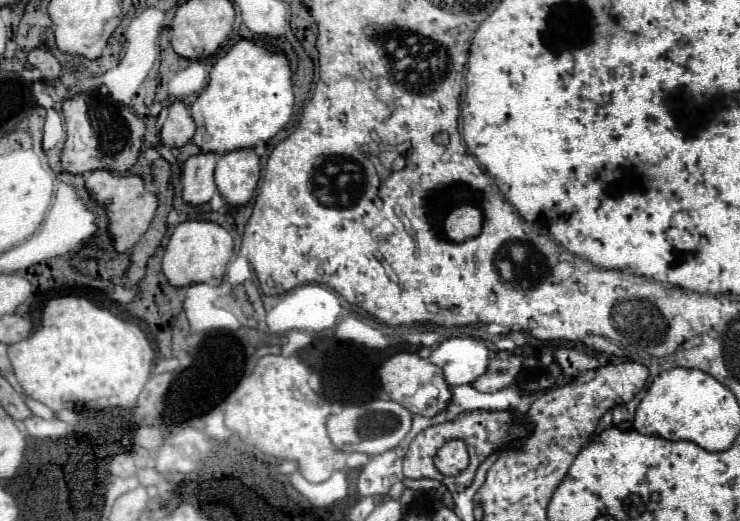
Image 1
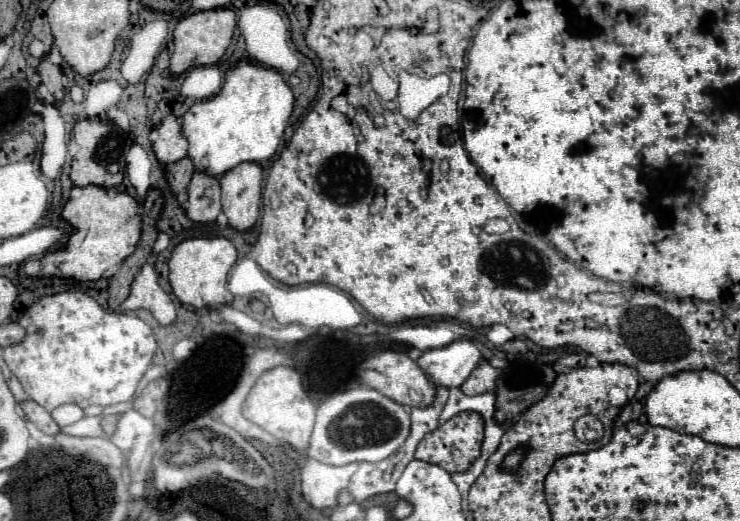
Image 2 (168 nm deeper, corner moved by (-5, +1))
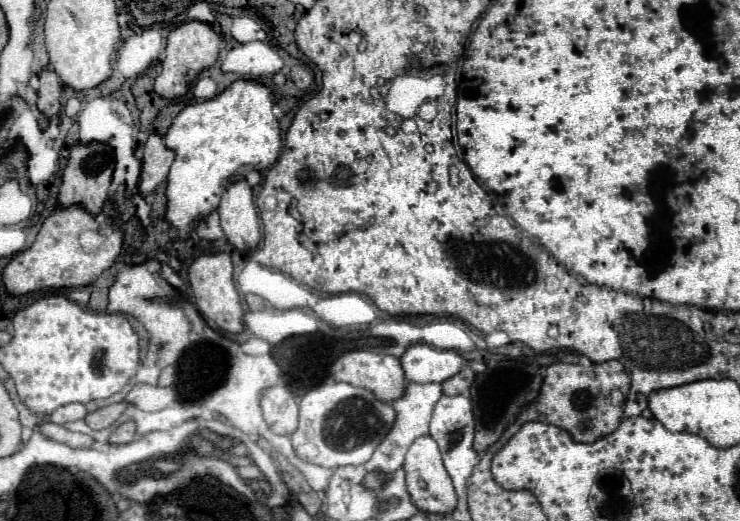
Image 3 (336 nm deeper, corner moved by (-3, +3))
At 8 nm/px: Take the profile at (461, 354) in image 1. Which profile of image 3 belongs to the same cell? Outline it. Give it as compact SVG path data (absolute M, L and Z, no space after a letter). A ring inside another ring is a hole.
M412 344L400 358L408 382L446 382L456 376L466 364L464 356L456 350L438 350L426 344Z

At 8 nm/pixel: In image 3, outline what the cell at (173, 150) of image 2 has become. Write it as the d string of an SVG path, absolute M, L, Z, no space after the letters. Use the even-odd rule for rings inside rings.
M150 134L146 144L144 144L144 156L142 156L142 174L140 174L140 184L138 192L140 194L150 194L162 180L166 180L168 170L174 162L174 152L164 146L164 136L160 134Z

